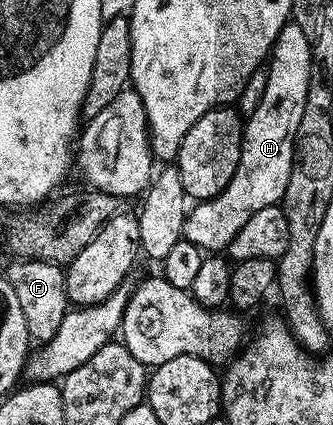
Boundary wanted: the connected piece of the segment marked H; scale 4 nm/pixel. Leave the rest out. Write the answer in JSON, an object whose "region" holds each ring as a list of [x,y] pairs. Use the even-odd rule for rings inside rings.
{"region":[[[289,21],[286,27],[280,32],[280,36],[274,41],[274,48],[270,52],[268,59],[268,84],[264,88],[264,100],[260,100],[260,104],[256,108],[256,112],[248,115],[244,122],[242,131],[242,151],[240,152],[240,164],[236,168],[236,176],[232,176],[232,180],[228,184],[228,188],[224,192],[220,192],[220,196],[210,199],[209,202],[199,202],[189,207],[186,216],[186,233],[184,237],[192,244],[196,244],[204,252],[222,252],[229,247],[230,241],[236,236],[236,232],[240,232],[240,228],[244,228],[244,224],[248,224],[248,220],[252,216],[256,216],[256,212],[260,212],[260,208],[268,208],[281,203],[284,192],[288,188],[288,176],[292,172],[292,160],[294,159],[294,137],[296,136],[296,128],[300,128],[300,116],[304,116],[304,104],[308,100],[308,72],[312,68],[312,52],[310,51],[312,39],[304,36],[304,31],[297,26],[294,21]]]}

